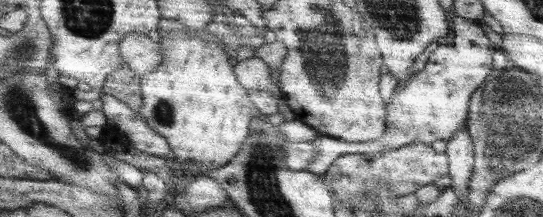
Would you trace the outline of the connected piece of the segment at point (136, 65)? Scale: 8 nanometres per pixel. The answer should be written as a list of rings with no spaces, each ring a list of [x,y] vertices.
[[[129,34],[119,42],[119,54],[123,56],[125,66],[135,72],[139,78],[155,72],[161,62],[161,42],[153,42],[147,34]]]

